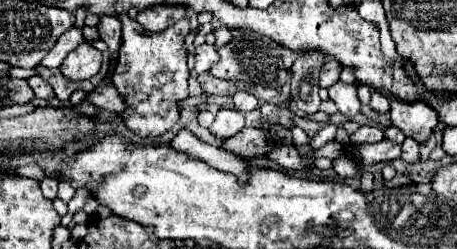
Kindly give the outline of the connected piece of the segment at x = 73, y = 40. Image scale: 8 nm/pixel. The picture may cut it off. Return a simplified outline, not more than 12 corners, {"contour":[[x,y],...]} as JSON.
{"contour":[[79,27],[57,39],[55,47],[41,61],[49,69],[59,67],[85,37]]}

